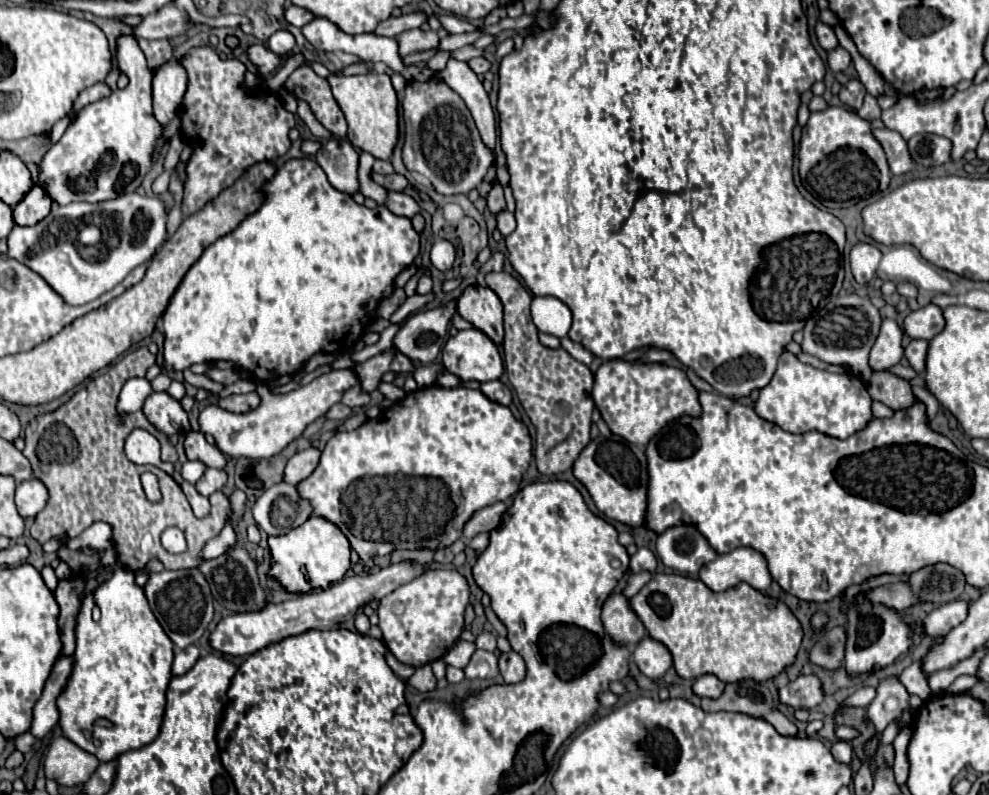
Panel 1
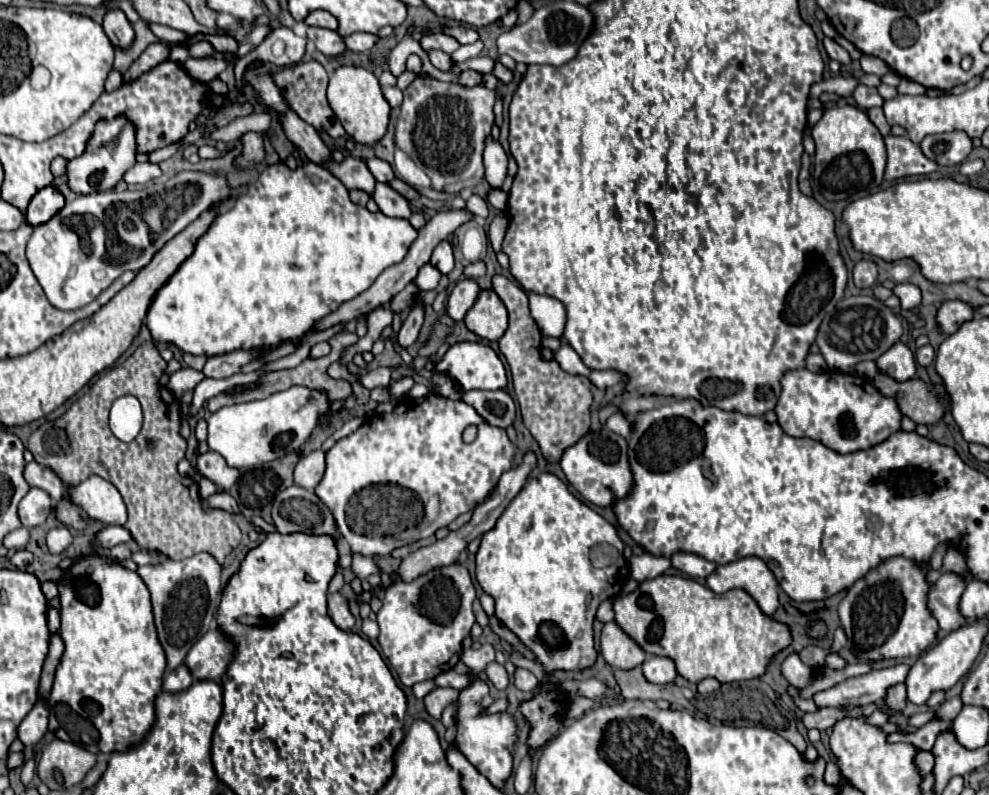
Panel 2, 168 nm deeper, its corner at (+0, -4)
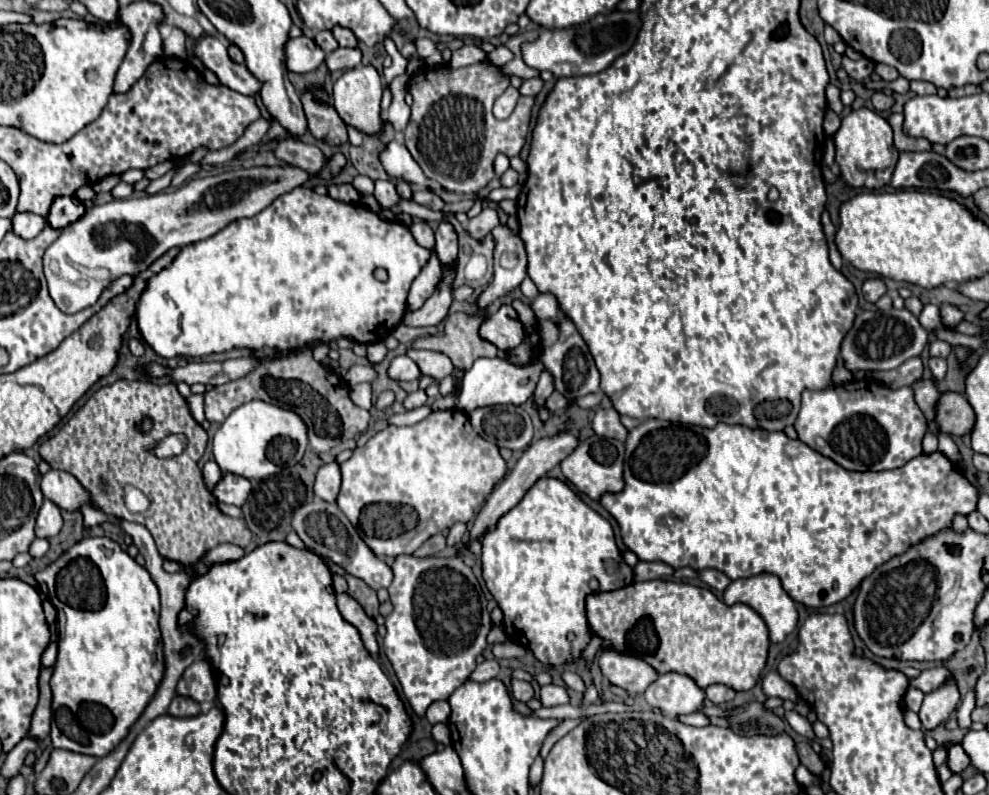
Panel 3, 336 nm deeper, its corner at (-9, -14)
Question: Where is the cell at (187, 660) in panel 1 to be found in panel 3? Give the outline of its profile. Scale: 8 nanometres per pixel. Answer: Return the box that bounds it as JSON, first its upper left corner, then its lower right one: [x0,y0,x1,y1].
[169,695,199,717]

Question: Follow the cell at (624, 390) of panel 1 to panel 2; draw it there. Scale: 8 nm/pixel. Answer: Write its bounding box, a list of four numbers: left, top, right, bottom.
[606,415,630,437]

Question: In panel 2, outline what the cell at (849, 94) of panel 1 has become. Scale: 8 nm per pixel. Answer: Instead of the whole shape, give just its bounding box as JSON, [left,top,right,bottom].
[854,85,884,109]

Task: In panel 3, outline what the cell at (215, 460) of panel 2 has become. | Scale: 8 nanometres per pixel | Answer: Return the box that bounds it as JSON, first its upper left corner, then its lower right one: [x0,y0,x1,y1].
[213,471,251,507]

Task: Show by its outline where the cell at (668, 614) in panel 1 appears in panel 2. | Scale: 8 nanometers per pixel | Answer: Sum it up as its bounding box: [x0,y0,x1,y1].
[614,575,790,683]

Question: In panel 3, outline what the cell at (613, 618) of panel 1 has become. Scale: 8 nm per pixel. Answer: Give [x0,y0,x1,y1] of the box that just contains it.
[599,647,659,693]

